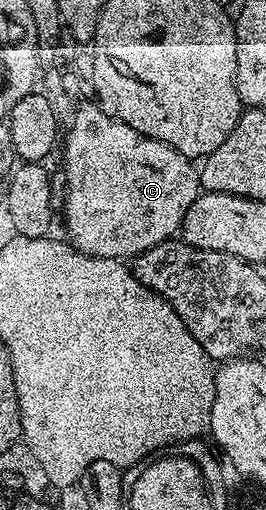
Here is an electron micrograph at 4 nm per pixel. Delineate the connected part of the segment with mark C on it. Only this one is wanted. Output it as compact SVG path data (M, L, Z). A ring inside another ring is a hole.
M90 102L90 104L78 103L72 109L71 115L73 115L73 121L69 124L69 133L66 136L64 133L63 136L63 148L65 144L65 165L63 165L63 171L66 174L67 190L63 217L65 217L66 232L64 235L67 237L68 243L72 244L77 251L85 256L98 256L99 258L111 258L112 260L125 262L130 258L143 255L144 252L151 250L155 246L159 246L164 240L174 239L181 231L183 214L187 214L187 209L190 208L191 202L195 202L195 198L201 195L203 191L198 165L179 150L167 146L167 142L159 142L155 138L147 138L143 134L139 134L139 130L131 130L131 126L111 118L102 110L100 104L96 102Z

